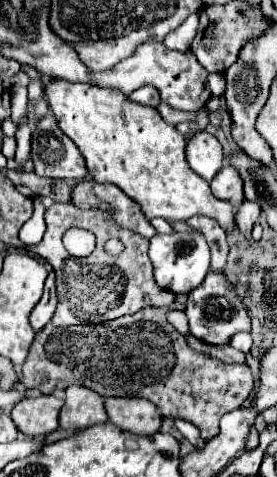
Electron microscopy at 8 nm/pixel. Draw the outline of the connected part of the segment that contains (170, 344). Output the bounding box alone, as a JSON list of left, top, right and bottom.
[21,302,255,440]

